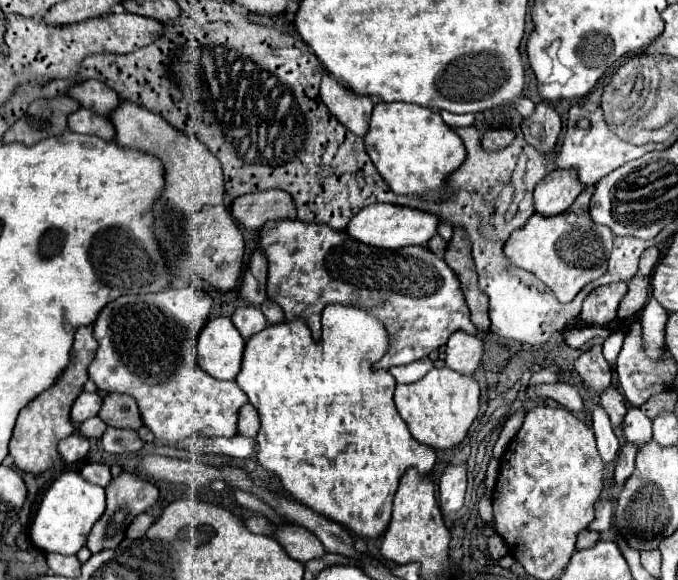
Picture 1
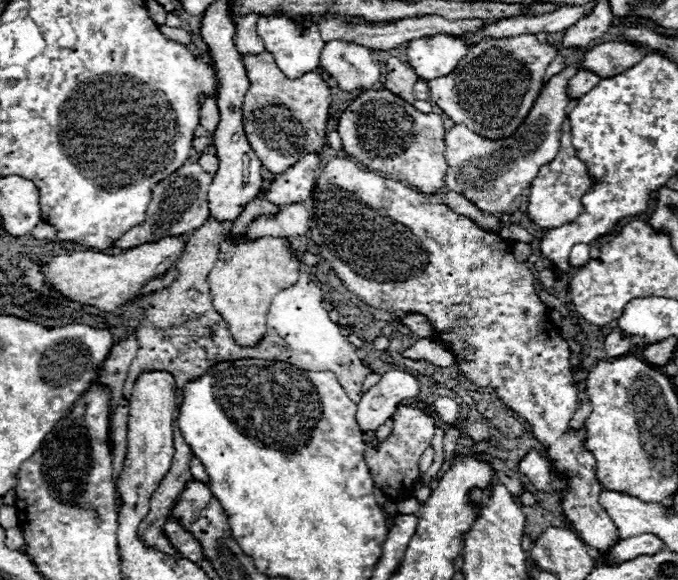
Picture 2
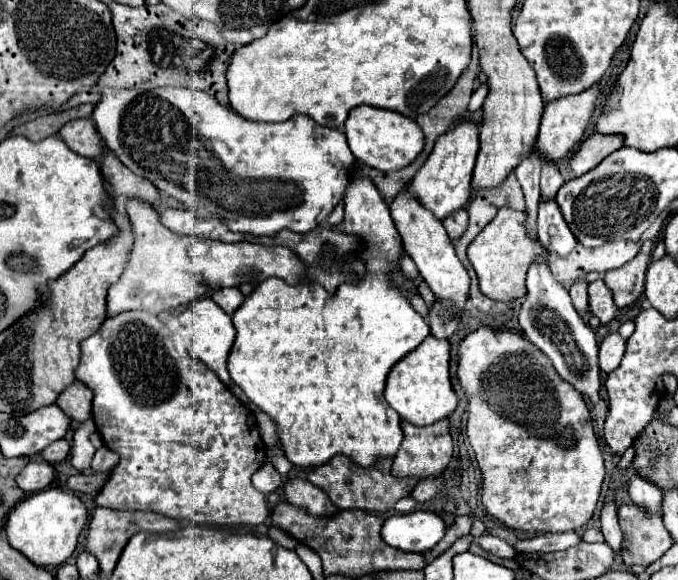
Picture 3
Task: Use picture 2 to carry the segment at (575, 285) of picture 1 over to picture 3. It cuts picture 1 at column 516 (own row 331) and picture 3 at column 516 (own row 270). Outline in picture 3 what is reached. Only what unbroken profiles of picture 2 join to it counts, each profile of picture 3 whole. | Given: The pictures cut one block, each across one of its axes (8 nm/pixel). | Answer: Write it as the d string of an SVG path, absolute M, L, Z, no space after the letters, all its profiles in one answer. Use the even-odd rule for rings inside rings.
M508 206L500 208L496 218L470 242L468 246L468 260L472 262L482 294L510 302L526 296L526 272L534 262L540 262L548 256L546 248L528 234L526 228L526 212L512 210Z

